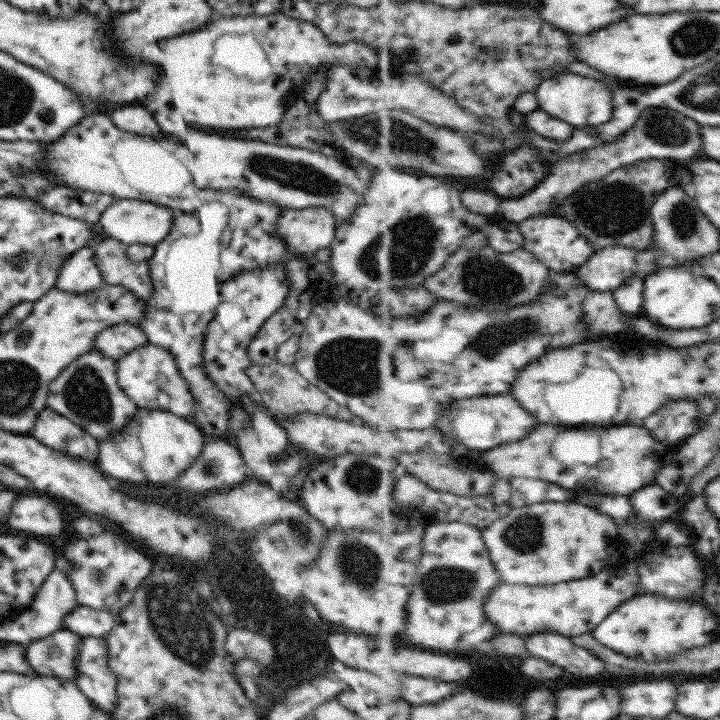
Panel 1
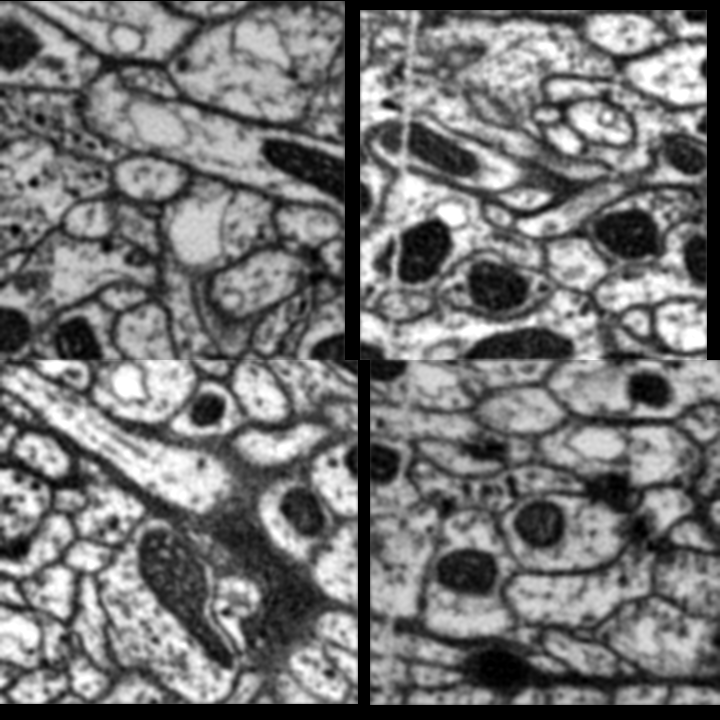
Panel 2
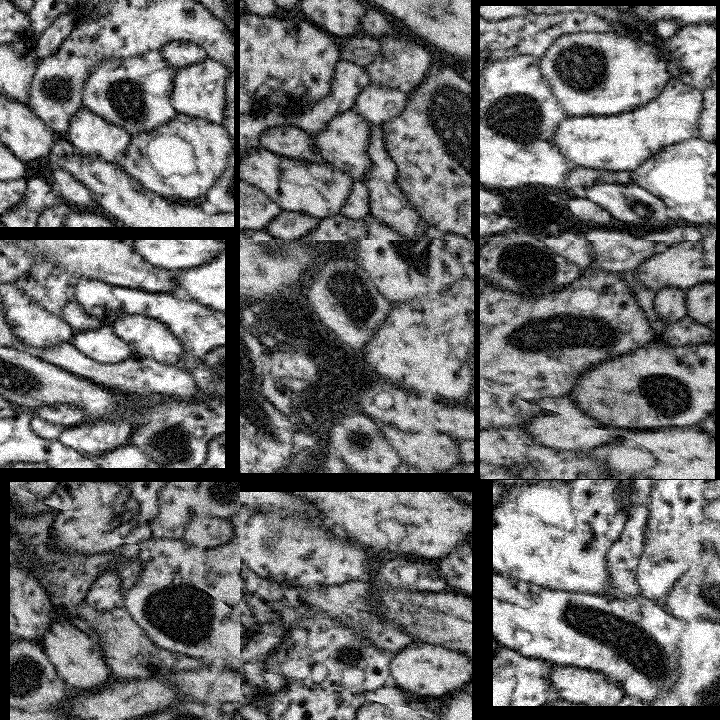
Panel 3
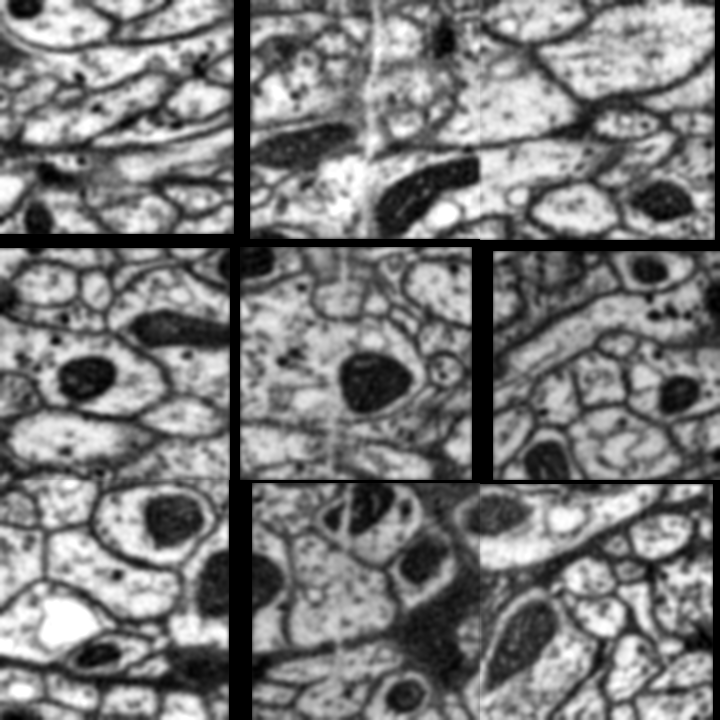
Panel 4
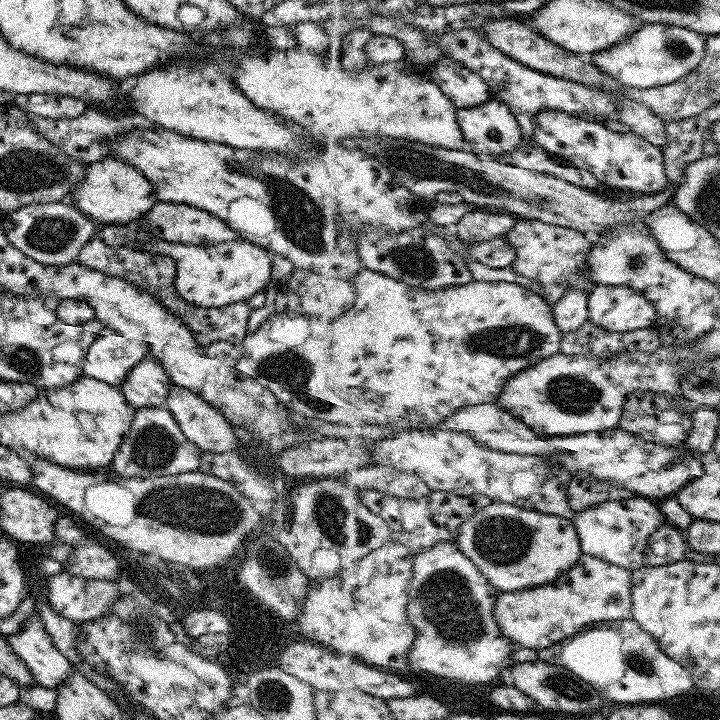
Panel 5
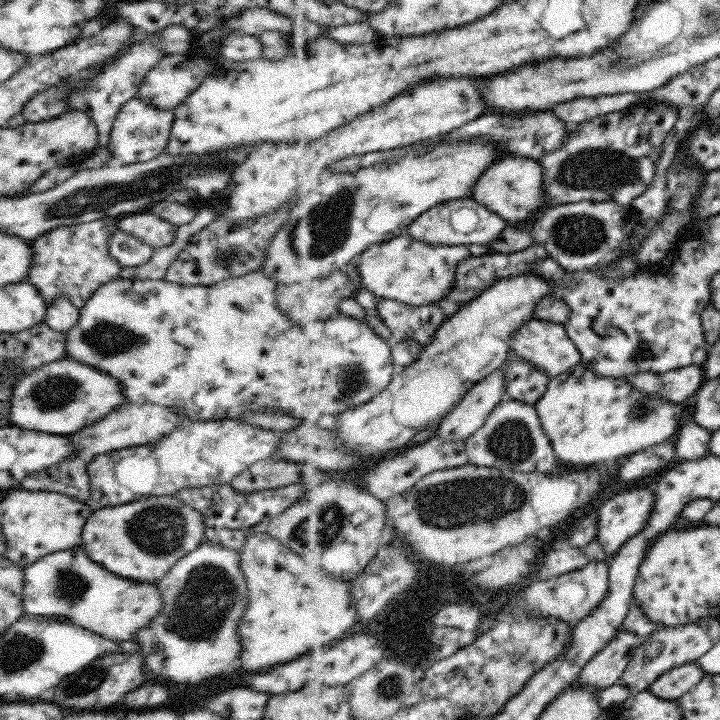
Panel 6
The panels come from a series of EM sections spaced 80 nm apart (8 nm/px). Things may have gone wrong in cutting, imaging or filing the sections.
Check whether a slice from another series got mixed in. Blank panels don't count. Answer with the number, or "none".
none

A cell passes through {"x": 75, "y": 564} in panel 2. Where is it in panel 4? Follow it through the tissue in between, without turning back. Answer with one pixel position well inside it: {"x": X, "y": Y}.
{"x": 605, "y": 618}

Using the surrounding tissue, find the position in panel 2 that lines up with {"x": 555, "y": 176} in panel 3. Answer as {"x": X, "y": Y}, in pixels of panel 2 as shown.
{"x": 516, "y": 632}

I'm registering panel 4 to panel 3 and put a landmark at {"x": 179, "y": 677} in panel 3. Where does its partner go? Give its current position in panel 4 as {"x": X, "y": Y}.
{"x": 367, "y": 445}

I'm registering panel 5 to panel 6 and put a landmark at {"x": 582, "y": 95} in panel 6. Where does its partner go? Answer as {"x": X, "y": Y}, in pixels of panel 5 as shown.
{"x": 51, "y": 95}

